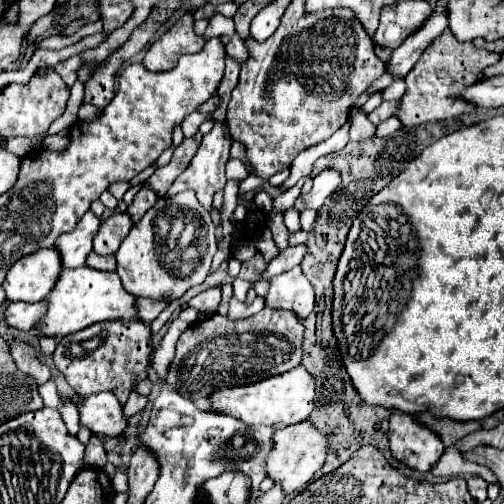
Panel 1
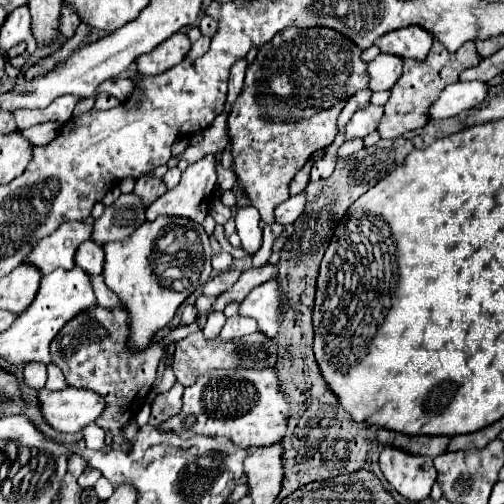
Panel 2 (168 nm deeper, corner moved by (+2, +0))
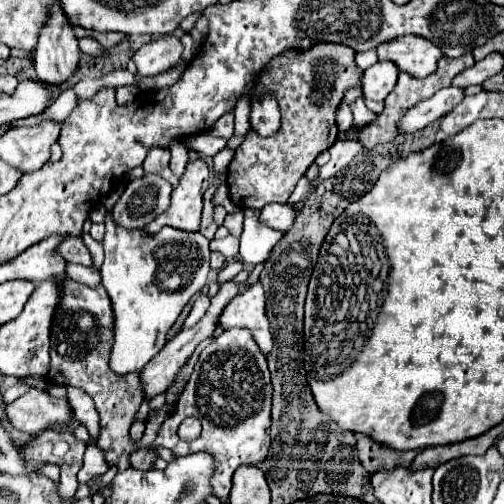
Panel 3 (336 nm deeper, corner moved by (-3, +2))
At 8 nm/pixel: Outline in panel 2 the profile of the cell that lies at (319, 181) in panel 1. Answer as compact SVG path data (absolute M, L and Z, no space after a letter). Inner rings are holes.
M305 194L291 196L289 200L281 202L275 208L275 222L277 224L293 224L303 214L303 208L305 208Z

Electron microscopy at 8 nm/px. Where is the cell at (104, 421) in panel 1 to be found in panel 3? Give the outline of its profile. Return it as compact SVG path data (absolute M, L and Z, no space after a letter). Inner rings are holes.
M30 390L8 404L8 418L14 428L36 436L48 428L66 428L74 420L74 412L68 398Z

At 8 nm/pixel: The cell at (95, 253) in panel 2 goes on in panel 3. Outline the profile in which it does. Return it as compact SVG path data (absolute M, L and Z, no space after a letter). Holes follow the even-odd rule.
M68 236L68 240L62 242L62 254L64 254L66 262L82 264L82 266L92 266L92 256L90 256L88 248L84 246L82 238Z

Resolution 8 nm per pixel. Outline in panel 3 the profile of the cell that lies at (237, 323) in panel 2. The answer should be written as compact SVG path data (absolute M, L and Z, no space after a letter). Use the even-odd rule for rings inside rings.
M228 328L216 340L206 346L194 366L194 372L182 390L174 412L160 426L158 438L152 446L140 448L130 458L132 466L152 468L156 446L166 446L174 454L190 452L210 452L216 458L216 474L212 476L214 494L226 502L232 474L242 464L258 464L266 458L270 448L270 408L272 408L272 382L266 356L260 352L258 344L252 340L252 332L246 328ZM186 416L198 416L202 422L202 436L194 442L182 442L178 438L178 426Z

